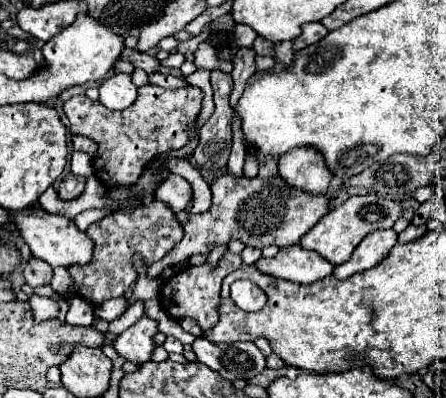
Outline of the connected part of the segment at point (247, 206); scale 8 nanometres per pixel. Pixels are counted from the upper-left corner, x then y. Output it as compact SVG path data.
M224 172L222 176L212 180L210 190L210 210L202 214L190 214L188 220L182 222L184 238L170 250L170 254L148 266L150 278L158 278L166 266L176 266L188 260L192 254L208 254L214 246L228 244L230 240L240 240L246 246L254 248L264 248L270 244L286 248L298 244L300 238L330 210L326 194L308 194L286 184L280 176L264 180L260 176L246 178Z

